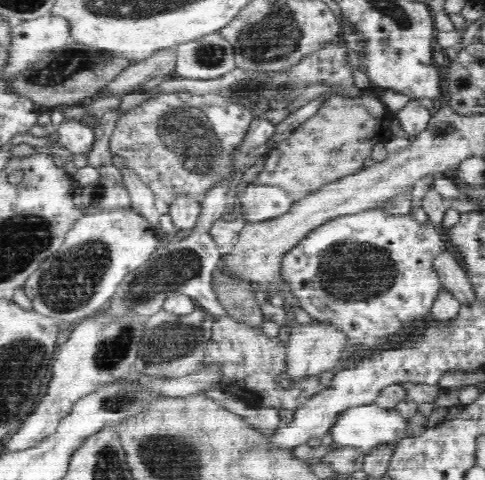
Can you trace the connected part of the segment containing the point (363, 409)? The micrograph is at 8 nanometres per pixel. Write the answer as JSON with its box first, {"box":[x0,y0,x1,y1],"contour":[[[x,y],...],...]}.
{"box":[329,403,410,456],"contour":[[[376,403],[349,408],[338,414],[338,420],[330,428],[329,434],[337,446],[353,446],[360,448],[365,456],[372,452],[378,444],[397,444],[403,438],[410,436],[408,420],[396,409],[383,409]]]}

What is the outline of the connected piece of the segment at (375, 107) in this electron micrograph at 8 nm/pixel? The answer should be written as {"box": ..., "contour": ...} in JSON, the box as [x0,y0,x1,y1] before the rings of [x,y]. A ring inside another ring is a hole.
{"box":[252,91,390,199],"contour":[[[361,91],[353,98],[329,95],[314,116],[268,152],[264,170],[252,182],[280,187],[296,199],[305,197],[321,186],[362,170],[370,162],[376,143],[389,140],[390,121],[385,105],[370,91]]]}

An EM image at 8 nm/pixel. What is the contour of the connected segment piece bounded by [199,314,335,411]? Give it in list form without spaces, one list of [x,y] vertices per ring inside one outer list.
[[[228,314],[216,319],[212,326],[211,338],[204,343],[203,354],[204,360],[199,368],[204,369],[209,365],[220,367],[220,389],[246,402],[258,400],[262,406],[277,409],[298,410],[312,396],[329,388],[335,373],[330,370],[302,377],[292,382],[290,386],[281,388],[276,376],[287,368],[287,346],[277,337],[270,338],[262,331],[256,333],[254,329],[233,320]]]

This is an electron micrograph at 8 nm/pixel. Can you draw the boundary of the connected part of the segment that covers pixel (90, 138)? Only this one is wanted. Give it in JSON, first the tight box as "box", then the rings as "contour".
{"box":[57,120,95,154],"contour":[[[65,120],[57,133],[57,142],[72,154],[88,154],[94,148],[95,132],[83,123]]]}

